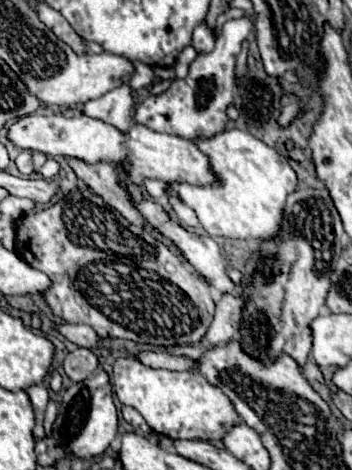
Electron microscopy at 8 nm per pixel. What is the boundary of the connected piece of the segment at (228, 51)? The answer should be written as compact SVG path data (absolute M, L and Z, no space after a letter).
M248 17L226 21L222 27L222 35L216 39L216 47L210 53L200 53L192 61L188 77L184 81L172 81L172 85L160 95L150 95L136 109L134 119L154 131L178 135L184 139L210 137L226 129L226 119L228 119L226 109L232 103L232 93L234 93L236 57L252 27L254 25Z

